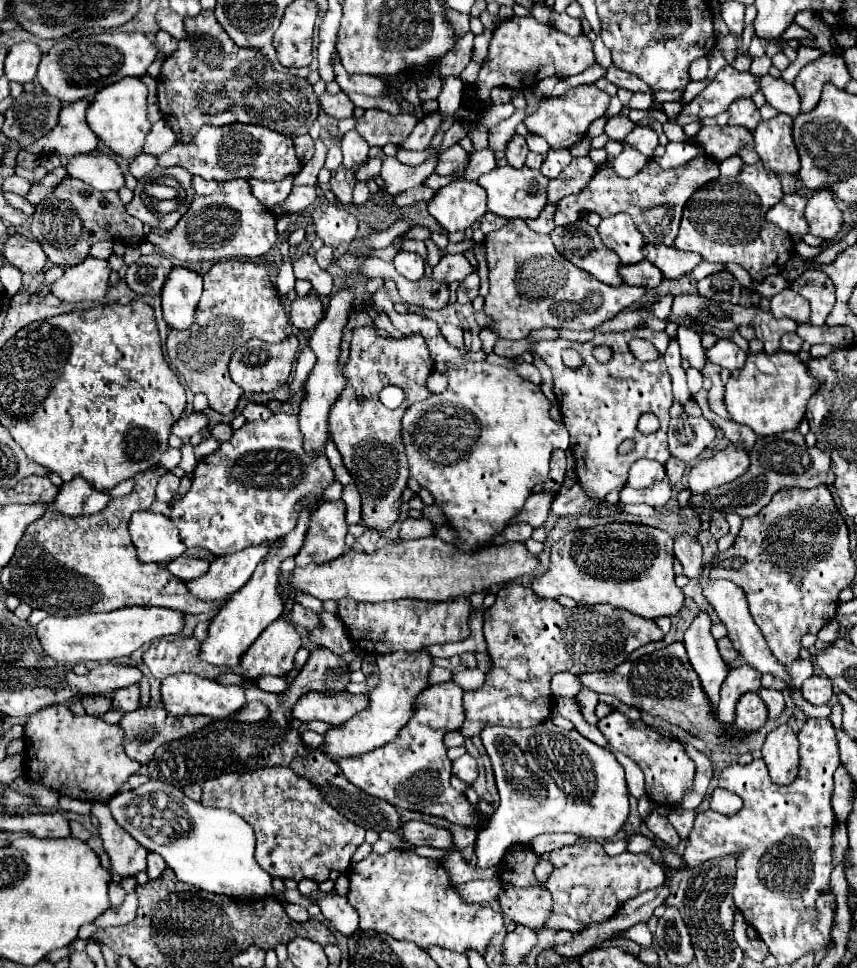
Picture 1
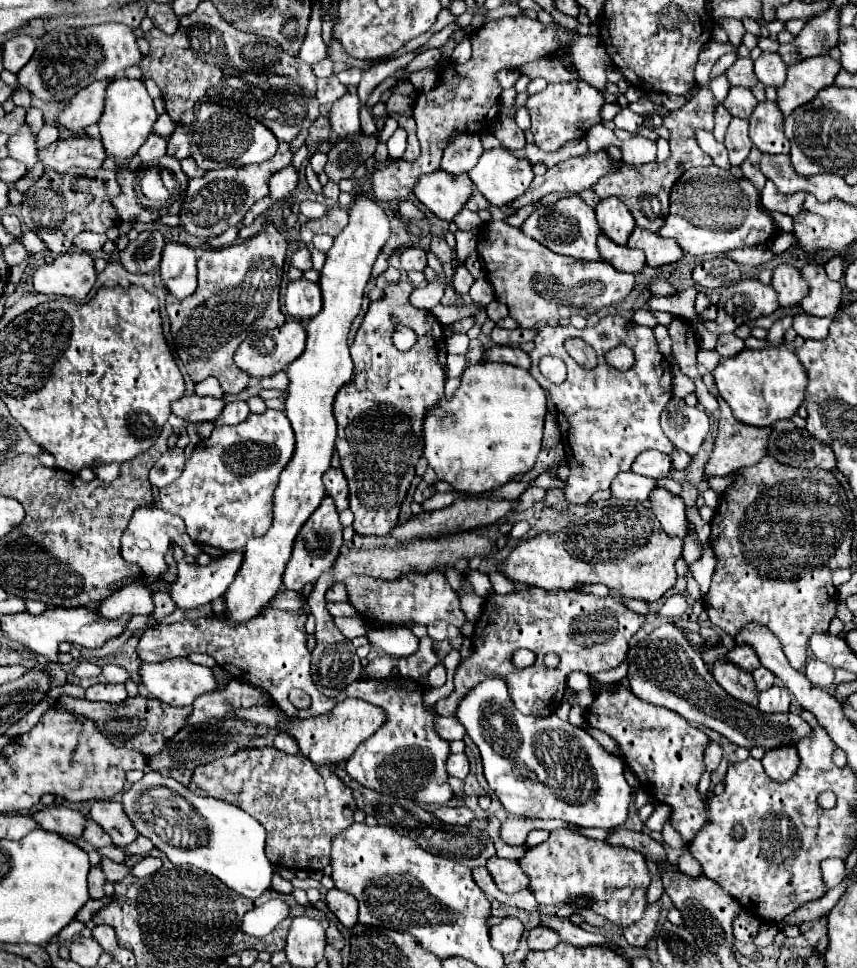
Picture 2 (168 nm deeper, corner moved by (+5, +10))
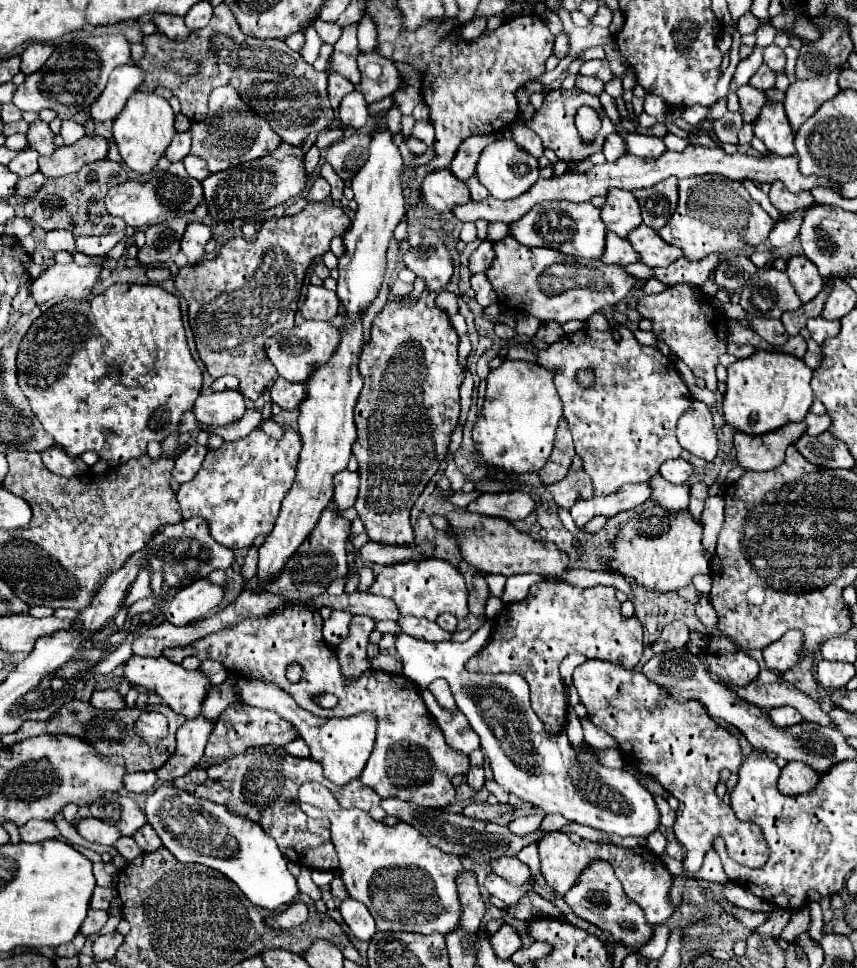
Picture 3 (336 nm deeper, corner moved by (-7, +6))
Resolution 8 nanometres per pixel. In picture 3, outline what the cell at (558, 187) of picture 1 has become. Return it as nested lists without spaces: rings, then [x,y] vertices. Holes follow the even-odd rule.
[[[690,145],[686,147],[682,153],[678,151],[666,151],[662,157],[658,159],[642,159],[636,155],[622,155],[618,161],[614,163],[604,163],[604,165],[596,165],[586,173],[572,173],[572,175],[560,175],[560,177],[550,177],[544,179],[540,177],[522,197],[516,197],[514,201],[498,201],[496,197],[486,197],[484,201],[468,201],[464,205],[454,205],[452,207],[452,215],[460,221],[478,221],[478,219],[486,219],[486,221],[502,221],[502,223],[514,223],[520,217],[524,217],[536,203],[542,201],[560,201],[560,199],[568,199],[568,201],[590,201],[596,195],[606,195],[612,187],[624,189],[624,191],[632,191],[638,187],[652,187],[672,175],[676,175],[678,179],[682,177],[694,177],[694,175],[704,175],[704,173],[712,173],[712,175],[722,175],[728,177],[732,181],[756,181],[756,183],[772,183],[772,181],[782,181],[792,193],[804,191],[804,189],[812,189],[816,185],[826,185],[830,189],[838,189],[838,185],[834,185],[834,181],[822,181],[822,177],[806,177],[800,173],[798,169],[798,157],[780,157],[780,155],[768,155],[768,157],[750,157],[750,155],[726,155],[720,149],[710,149],[710,147],[702,147],[702,145]]]

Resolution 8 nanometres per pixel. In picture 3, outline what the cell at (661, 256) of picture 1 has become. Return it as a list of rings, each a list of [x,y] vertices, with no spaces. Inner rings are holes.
[[[644,223],[630,231],[628,241],[638,251],[640,263],[644,263],[648,267],[666,267],[682,255],[680,249],[674,249],[672,245],[664,243],[658,237],[658,233],[654,229],[650,229],[648,225],[644,225]]]

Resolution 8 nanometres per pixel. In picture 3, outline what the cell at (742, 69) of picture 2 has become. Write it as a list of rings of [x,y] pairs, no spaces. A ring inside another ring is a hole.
[[[762,65],[762,67],[756,71],[756,75],[750,79],[750,85],[766,91],[766,89],[774,87],[774,79],[776,79],[776,73],[774,73],[768,65]]]

